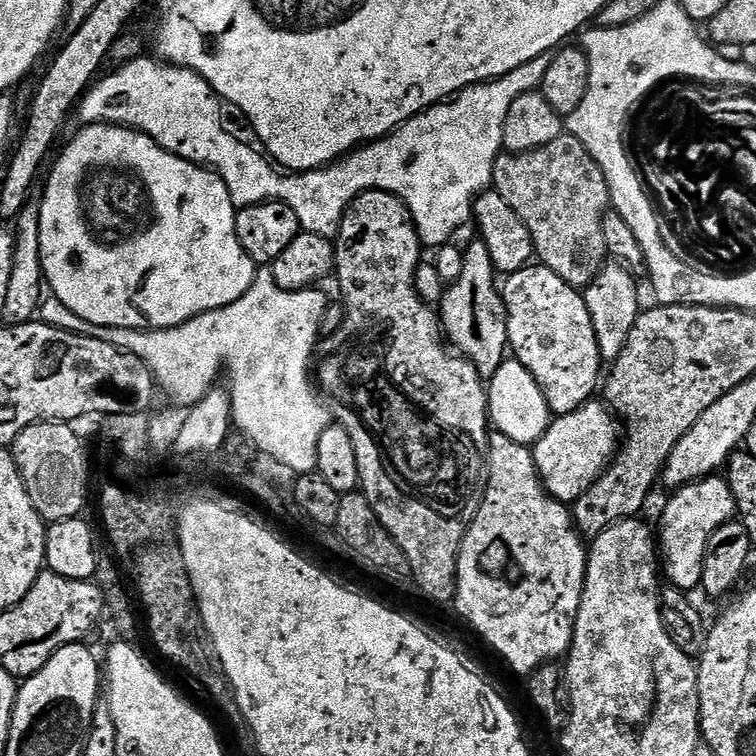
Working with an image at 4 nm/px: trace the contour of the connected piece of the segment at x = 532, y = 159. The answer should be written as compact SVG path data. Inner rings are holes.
M561 134L554 142L546 142L546 146L529 152L505 151L496 157L491 187L506 198L506 206L530 230L539 263L554 270L571 288L587 288L608 256L602 222L610 203L602 170L582 142L572 135Z

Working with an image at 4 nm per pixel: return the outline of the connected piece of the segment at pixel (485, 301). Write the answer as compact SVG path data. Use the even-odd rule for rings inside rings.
M477 243L476 248L465 247L463 253L462 274L458 274L439 301L439 321L446 340L448 336L447 343L465 360L476 365L480 377L489 378L502 366L509 351L504 298L498 280L496 284L498 273L492 266L490 250L486 250L484 243Z

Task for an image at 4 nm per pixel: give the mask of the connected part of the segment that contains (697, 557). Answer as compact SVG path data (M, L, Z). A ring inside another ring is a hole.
M720 474L691 481L684 487L675 489L669 496L672 497L664 508L664 517L660 520L660 532L658 528L658 544L662 549L662 572L669 585L688 594L692 587L695 589L700 583L704 551L710 534L714 534L714 530L729 523L737 515L736 499L727 479Z

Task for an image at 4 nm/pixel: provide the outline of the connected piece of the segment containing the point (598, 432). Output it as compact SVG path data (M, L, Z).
M593 398L584 403L581 408L574 408L564 416L556 416L540 440L536 441L532 448L532 457L536 463L536 472L544 483L545 492L555 500L559 500L561 504L572 506L578 498L582 498L582 494L586 494L586 490L590 490L590 486L594 486L594 482L604 473L613 459L617 448L617 417L613 415L607 404Z

